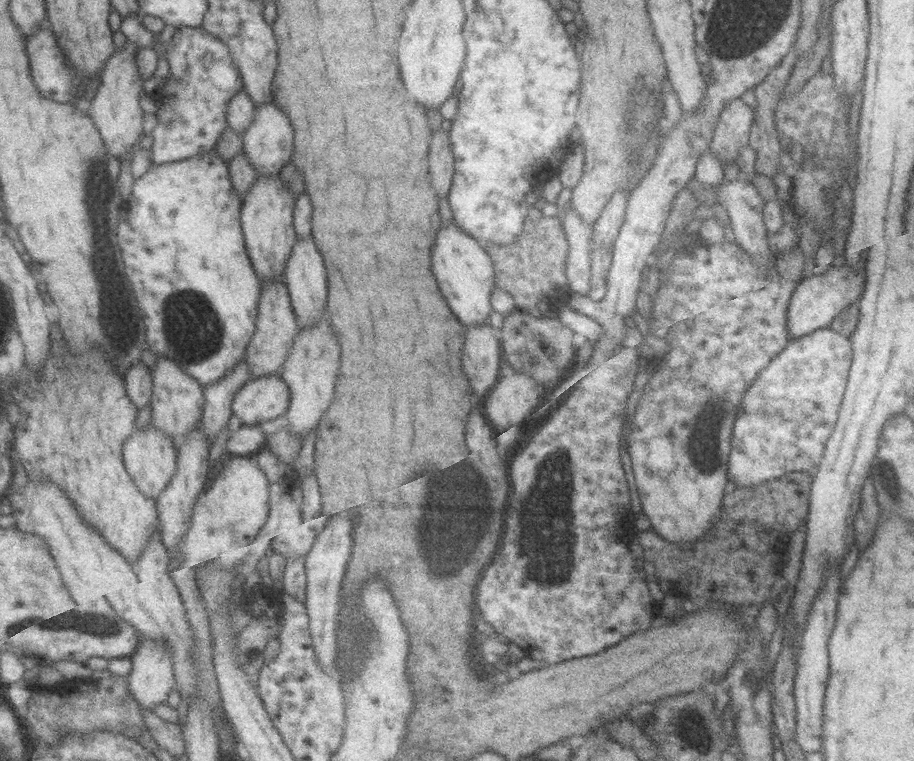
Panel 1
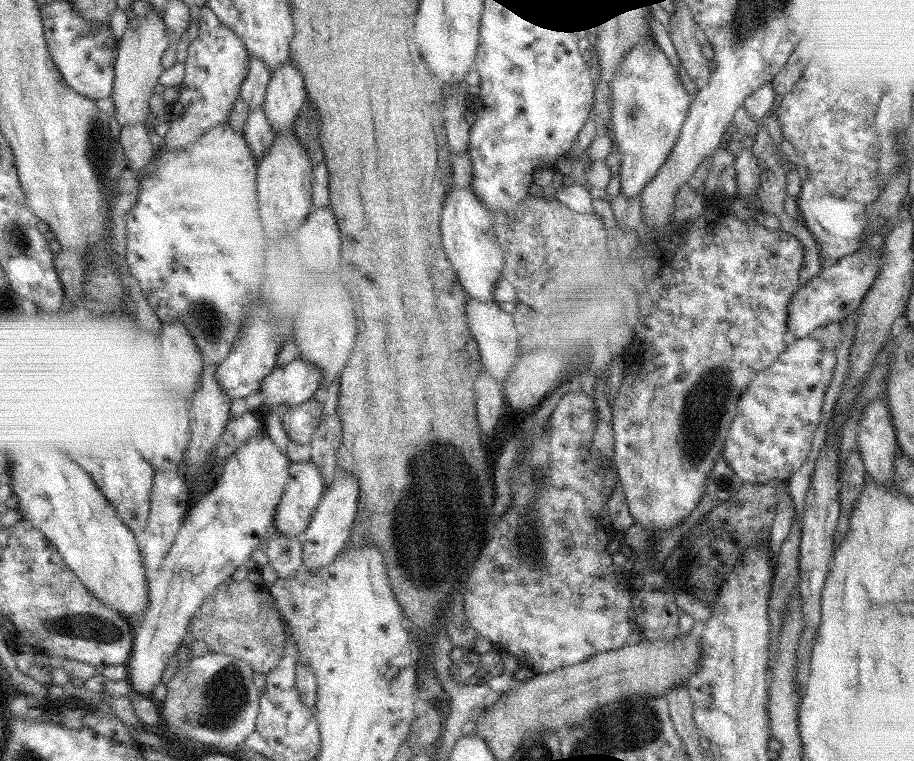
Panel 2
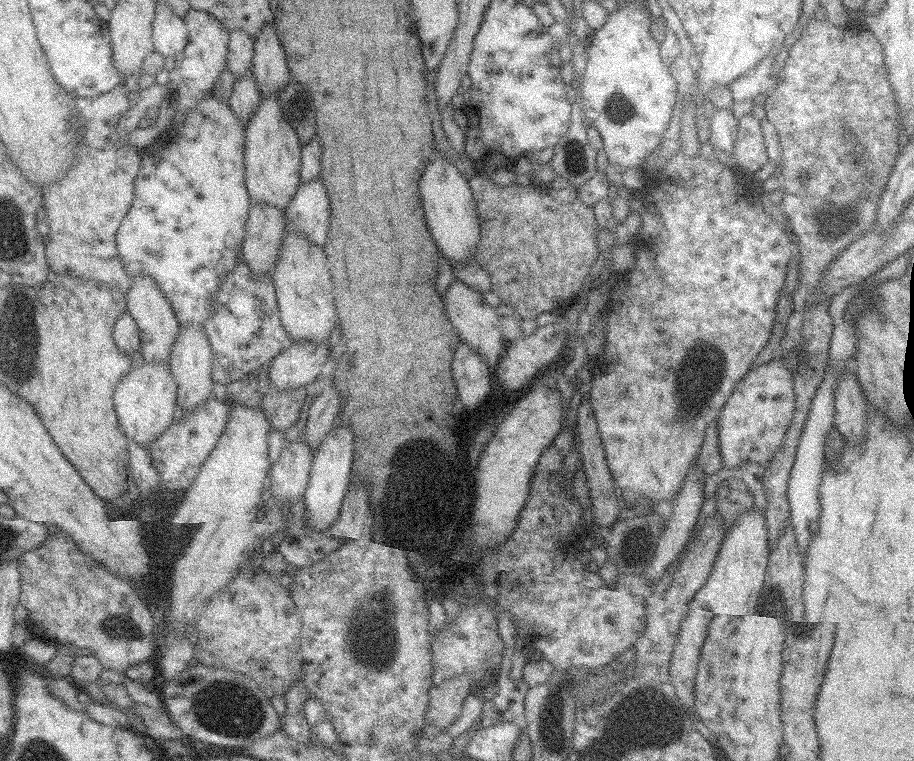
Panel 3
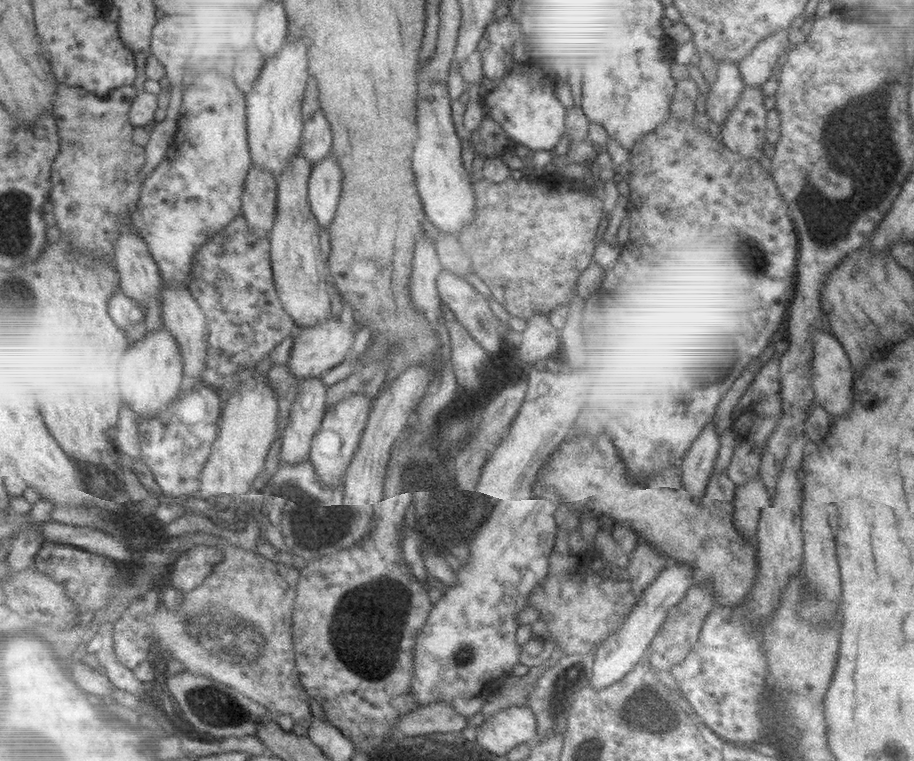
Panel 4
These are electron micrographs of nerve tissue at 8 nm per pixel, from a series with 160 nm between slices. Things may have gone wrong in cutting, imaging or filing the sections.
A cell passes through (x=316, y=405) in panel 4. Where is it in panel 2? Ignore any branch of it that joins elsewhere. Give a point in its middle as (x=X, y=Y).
(x=303, y=490)

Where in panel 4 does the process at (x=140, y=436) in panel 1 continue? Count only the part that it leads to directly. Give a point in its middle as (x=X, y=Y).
(x=149, y=379)

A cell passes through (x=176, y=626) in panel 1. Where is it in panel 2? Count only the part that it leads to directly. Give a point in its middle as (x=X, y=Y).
(x=56, y=494)

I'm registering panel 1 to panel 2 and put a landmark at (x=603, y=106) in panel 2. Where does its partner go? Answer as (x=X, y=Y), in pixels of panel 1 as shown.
(x=590, y=112)

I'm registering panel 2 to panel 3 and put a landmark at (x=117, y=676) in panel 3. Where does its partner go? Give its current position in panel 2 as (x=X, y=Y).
(x=101, y=675)

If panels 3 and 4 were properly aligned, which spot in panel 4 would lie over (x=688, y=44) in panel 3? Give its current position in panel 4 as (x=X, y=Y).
(x=689, y=44)

